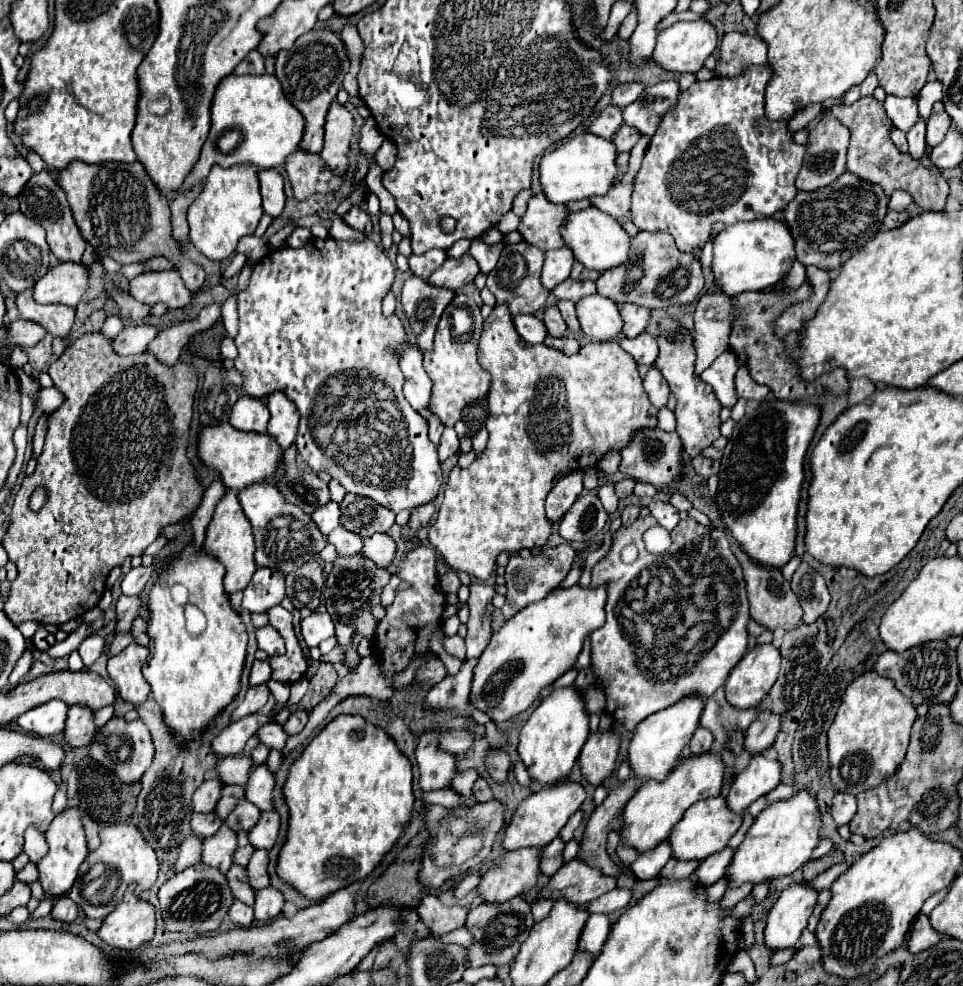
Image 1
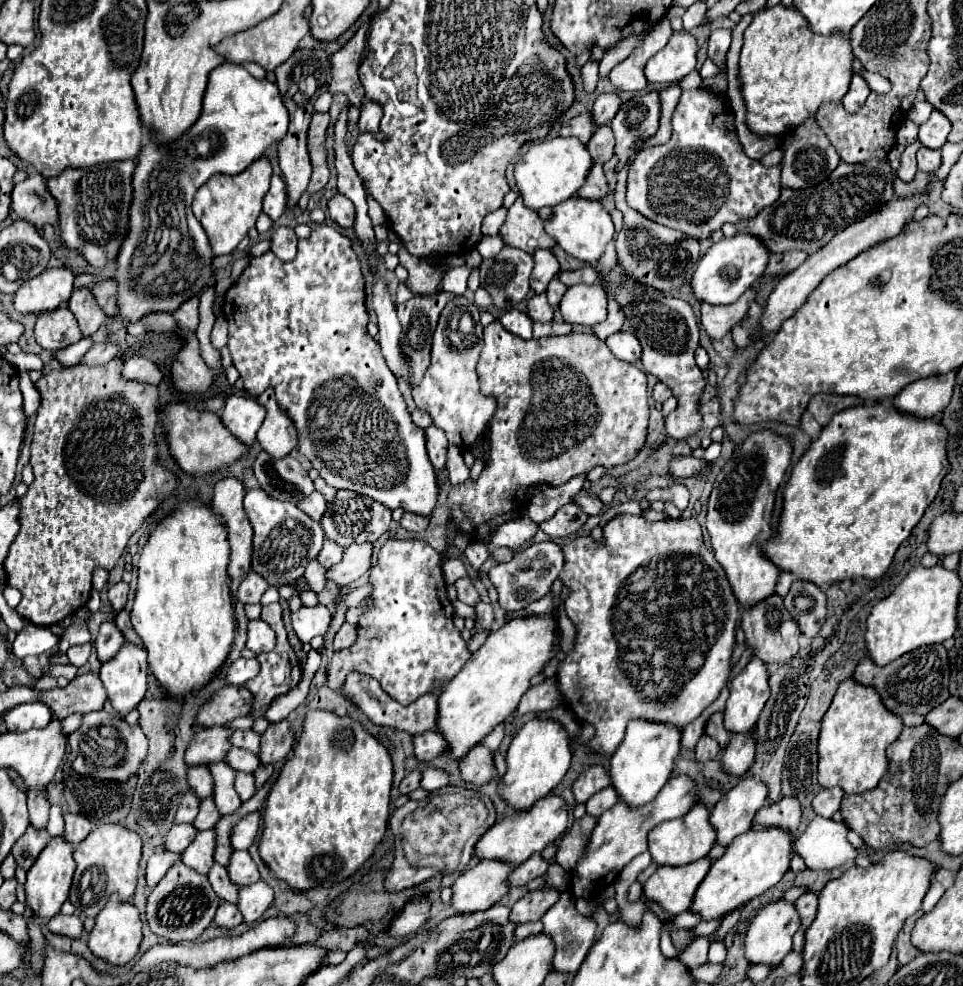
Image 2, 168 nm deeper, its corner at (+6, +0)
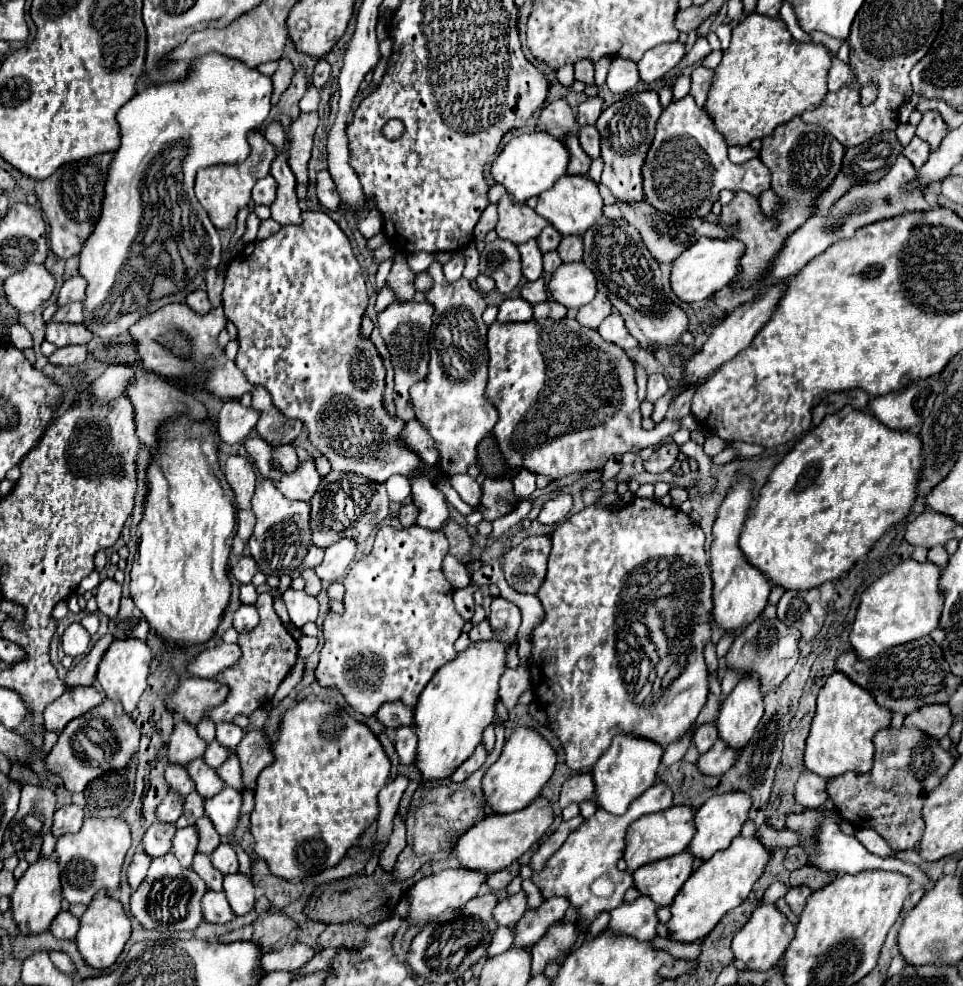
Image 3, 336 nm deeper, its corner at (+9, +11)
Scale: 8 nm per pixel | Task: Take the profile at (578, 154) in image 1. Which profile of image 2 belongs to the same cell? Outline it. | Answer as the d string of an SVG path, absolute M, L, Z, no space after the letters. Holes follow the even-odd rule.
M556 137L556 139L532 145L518 159L514 167L514 177L526 207L530 209L554 207L578 193L578 189L586 183L586 177L592 165L594 165L594 159L582 141L578 141L576 137Z

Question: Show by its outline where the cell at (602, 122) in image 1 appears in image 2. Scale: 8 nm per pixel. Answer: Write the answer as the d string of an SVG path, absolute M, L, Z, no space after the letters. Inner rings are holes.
M580 113L578 117L574 117L568 125L564 125L560 129L562 137L578 137L582 143L588 143L592 139L596 131L596 123L590 117L590 113Z

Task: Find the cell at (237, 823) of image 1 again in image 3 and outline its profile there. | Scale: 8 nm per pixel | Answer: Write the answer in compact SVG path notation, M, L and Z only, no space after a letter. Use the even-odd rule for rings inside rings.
M203 758L189 762L185 766L185 770L187 770L189 778L193 780L197 792L205 798L211 798L215 792L219 792L219 788L223 788L223 782L217 780L213 768L207 768L207 764L203 764Z

